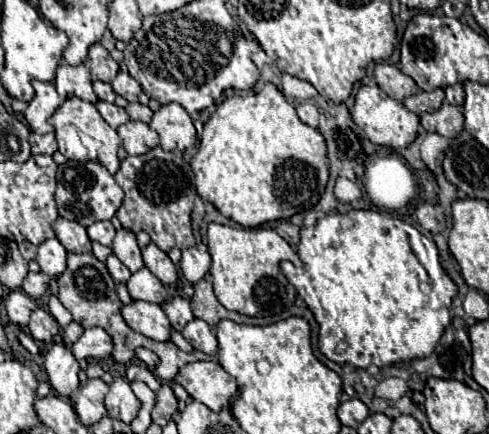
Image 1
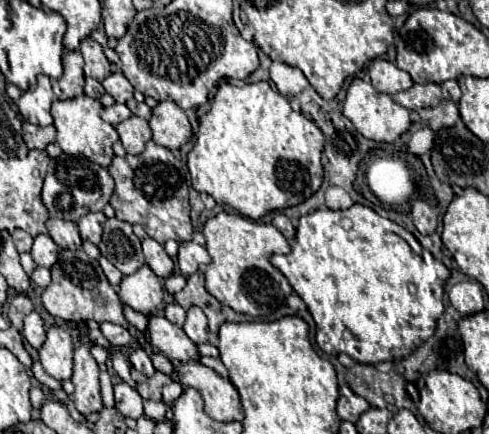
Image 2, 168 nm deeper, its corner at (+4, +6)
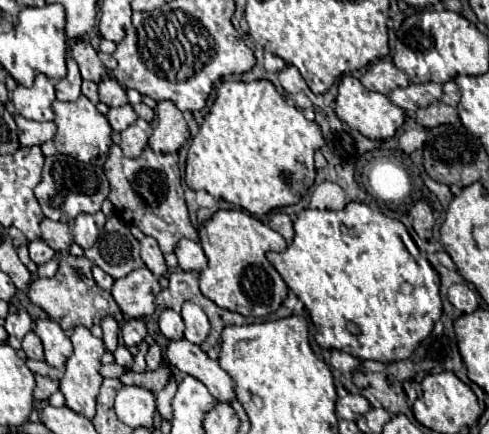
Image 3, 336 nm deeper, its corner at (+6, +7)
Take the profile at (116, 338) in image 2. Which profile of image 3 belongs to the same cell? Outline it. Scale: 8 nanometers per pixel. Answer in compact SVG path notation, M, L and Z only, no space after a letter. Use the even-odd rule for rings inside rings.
M129 319L121 325L121 339L127 347L139 345L145 339L145 335L147 335L147 329L141 319Z

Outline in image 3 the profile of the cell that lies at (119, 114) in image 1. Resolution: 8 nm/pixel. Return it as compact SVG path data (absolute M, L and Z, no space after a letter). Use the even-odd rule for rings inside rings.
M123 105L123 107L117 107L117 109L109 109L107 119L109 119L113 131L123 131L131 123L135 123L137 115L135 115L135 111L133 111L131 105Z

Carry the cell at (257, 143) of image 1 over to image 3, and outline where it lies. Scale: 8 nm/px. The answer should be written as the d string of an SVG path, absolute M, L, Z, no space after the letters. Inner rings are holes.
M223 81L217 89L217 99L205 117L199 133L193 137L187 151L185 167L185 183L193 191L207 191L217 199L229 201L233 205L243 207L255 217L263 217L265 213L295 205L301 195L315 181L315 165L313 153L323 145L321 129L315 121L305 119L305 115L287 103L287 99L277 93L271 81L251 81L251 83L229 83Z

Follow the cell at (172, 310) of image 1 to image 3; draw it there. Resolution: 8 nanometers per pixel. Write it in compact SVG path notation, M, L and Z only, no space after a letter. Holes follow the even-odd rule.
M163 309L159 315L159 329L167 339L181 339L183 337L183 319L173 309Z

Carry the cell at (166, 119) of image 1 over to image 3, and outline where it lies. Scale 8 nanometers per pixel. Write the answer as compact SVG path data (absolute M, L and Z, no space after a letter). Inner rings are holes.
M161 101L157 105L151 129L153 133L149 137L149 147L155 153L173 153L189 139L189 127L173 101Z

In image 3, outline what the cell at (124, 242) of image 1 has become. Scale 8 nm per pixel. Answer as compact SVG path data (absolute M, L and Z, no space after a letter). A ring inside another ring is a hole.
M117 215L107 219L99 239L93 243L93 247L85 249L85 257L113 279L121 279L133 269L145 265L139 255L139 241L131 235L129 225Z

